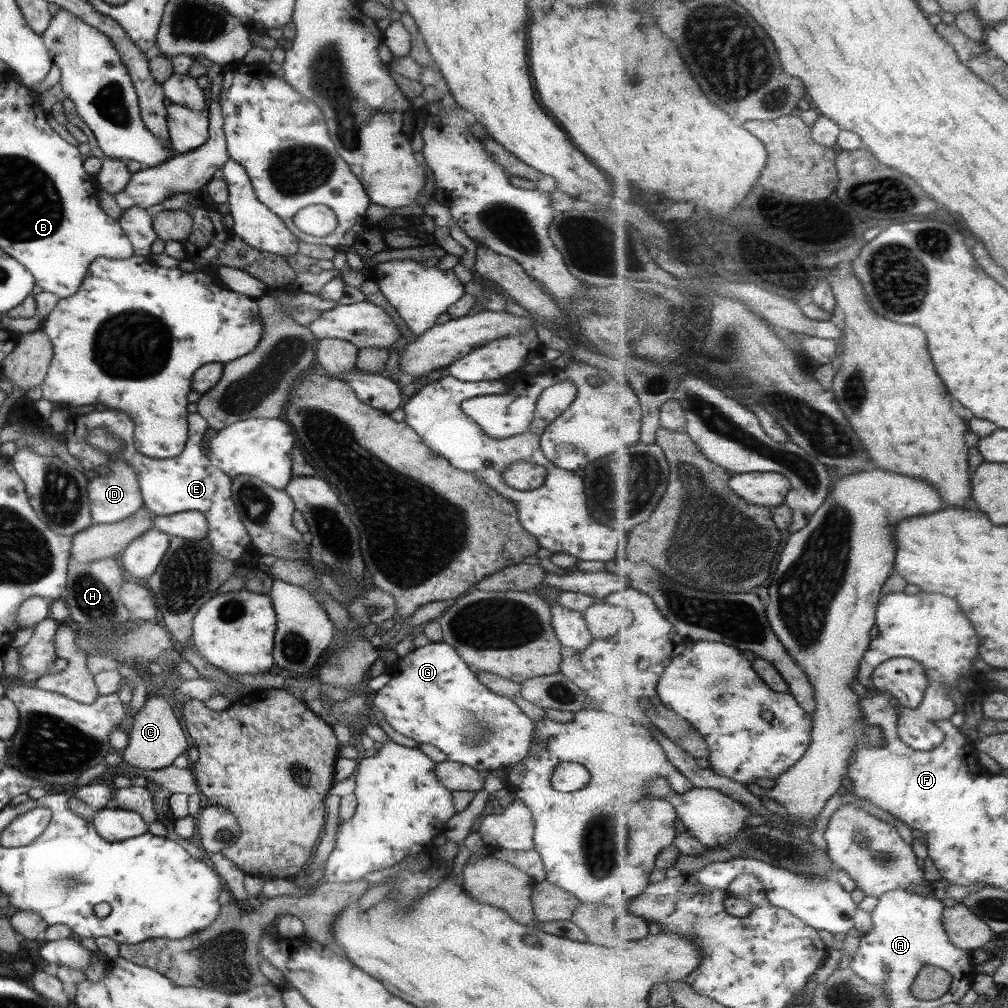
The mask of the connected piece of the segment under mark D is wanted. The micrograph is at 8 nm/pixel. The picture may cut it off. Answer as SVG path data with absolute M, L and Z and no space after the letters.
M123 459L111 461L107 468L108 474L90 478L86 486L91 525L119 522L142 506L142 496L134 470Z

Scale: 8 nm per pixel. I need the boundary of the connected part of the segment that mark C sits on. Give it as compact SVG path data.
M147 698L144 705L130 715L127 746L122 750L123 761L141 770L159 770L171 765L179 754L188 750L185 734L173 715L171 706L165 698Z

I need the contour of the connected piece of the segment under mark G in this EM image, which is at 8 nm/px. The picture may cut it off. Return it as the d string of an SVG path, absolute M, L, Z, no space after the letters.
M431 642L413 648L403 658L393 658L387 675L389 680L373 696L369 712L381 712L384 721L397 734L411 738L418 745L431 744L447 756L447 761L459 762L482 773L497 769L507 770L527 756L534 722L511 699L493 694L483 687L474 671L461 661L446 642Z

